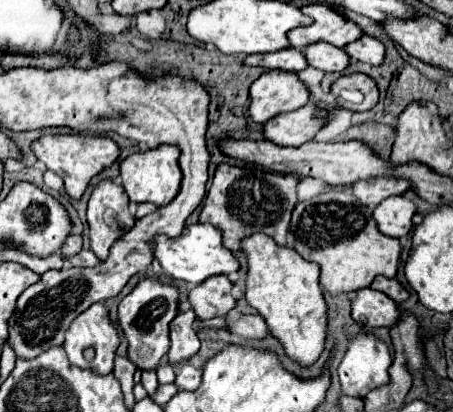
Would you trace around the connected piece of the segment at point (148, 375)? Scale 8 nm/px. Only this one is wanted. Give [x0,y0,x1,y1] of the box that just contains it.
[142,370,158,396]

